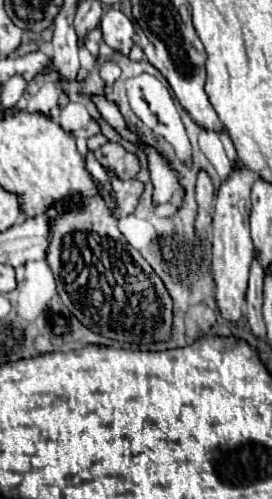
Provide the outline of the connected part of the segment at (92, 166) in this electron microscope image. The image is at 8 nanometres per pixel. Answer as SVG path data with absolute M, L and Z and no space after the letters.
M88 151L88 155L86 155L86 159L84 159L84 163L86 163L86 171L92 175L92 177L96 177L96 179L102 179L102 183L104 183L104 187L110 191L110 183L108 183L108 175L106 175L106 171L104 171L104 167L96 161L96 157L94 157L94 151Z

